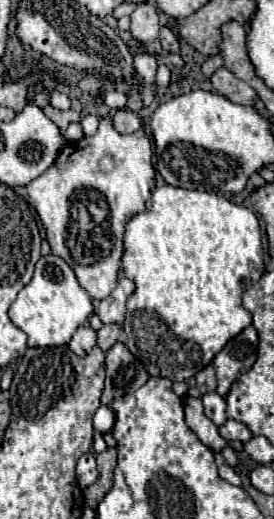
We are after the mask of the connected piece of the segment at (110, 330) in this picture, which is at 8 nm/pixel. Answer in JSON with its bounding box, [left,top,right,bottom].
[98,324,122,352]

